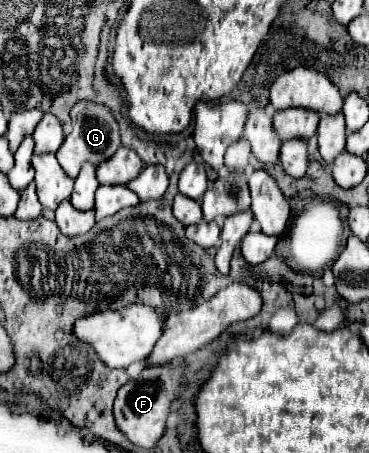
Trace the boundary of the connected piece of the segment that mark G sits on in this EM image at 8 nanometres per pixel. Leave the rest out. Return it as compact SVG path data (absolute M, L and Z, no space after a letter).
M90 100L76 102L70 116L72 116L72 132L64 138L64 144L56 152L56 158L64 168L64 172L76 178L84 162L92 162L94 166L98 166L102 160L110 158L120 148L120 126L118 120L112 116L110 108Z

